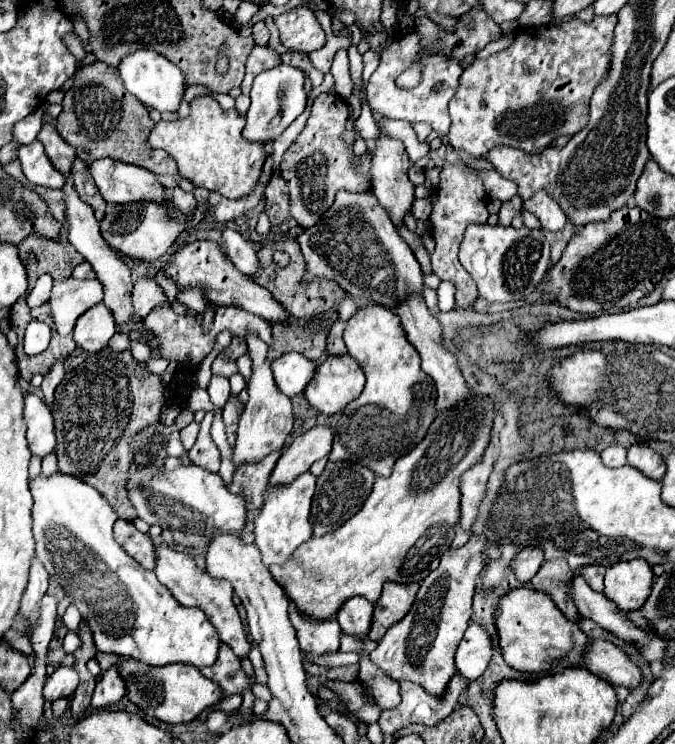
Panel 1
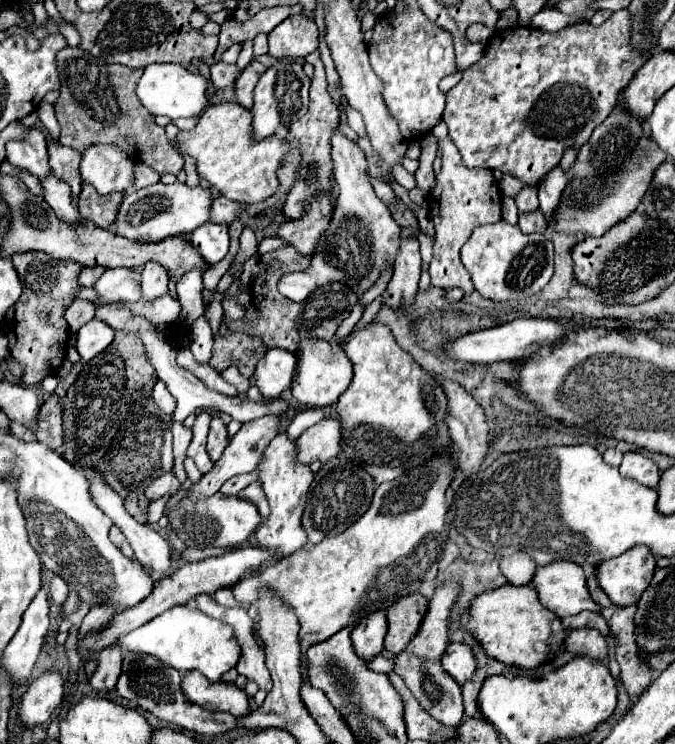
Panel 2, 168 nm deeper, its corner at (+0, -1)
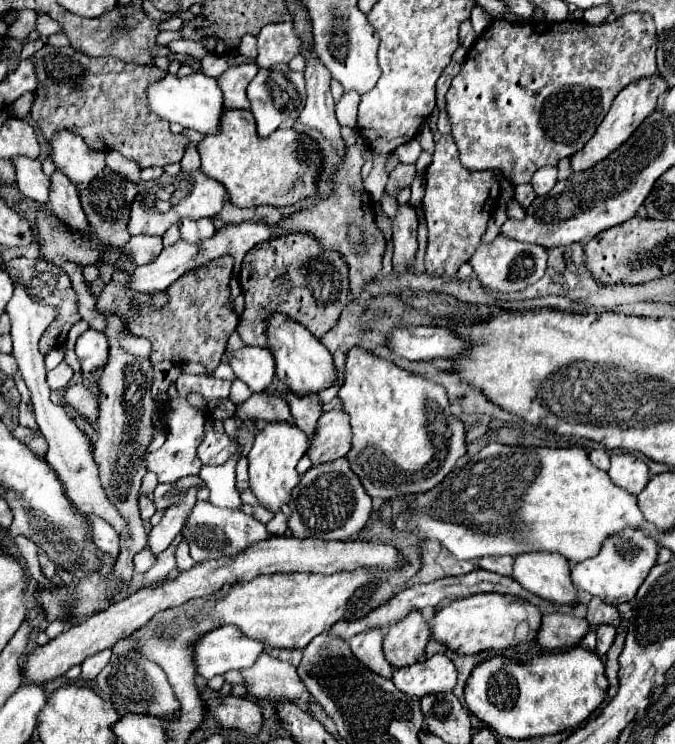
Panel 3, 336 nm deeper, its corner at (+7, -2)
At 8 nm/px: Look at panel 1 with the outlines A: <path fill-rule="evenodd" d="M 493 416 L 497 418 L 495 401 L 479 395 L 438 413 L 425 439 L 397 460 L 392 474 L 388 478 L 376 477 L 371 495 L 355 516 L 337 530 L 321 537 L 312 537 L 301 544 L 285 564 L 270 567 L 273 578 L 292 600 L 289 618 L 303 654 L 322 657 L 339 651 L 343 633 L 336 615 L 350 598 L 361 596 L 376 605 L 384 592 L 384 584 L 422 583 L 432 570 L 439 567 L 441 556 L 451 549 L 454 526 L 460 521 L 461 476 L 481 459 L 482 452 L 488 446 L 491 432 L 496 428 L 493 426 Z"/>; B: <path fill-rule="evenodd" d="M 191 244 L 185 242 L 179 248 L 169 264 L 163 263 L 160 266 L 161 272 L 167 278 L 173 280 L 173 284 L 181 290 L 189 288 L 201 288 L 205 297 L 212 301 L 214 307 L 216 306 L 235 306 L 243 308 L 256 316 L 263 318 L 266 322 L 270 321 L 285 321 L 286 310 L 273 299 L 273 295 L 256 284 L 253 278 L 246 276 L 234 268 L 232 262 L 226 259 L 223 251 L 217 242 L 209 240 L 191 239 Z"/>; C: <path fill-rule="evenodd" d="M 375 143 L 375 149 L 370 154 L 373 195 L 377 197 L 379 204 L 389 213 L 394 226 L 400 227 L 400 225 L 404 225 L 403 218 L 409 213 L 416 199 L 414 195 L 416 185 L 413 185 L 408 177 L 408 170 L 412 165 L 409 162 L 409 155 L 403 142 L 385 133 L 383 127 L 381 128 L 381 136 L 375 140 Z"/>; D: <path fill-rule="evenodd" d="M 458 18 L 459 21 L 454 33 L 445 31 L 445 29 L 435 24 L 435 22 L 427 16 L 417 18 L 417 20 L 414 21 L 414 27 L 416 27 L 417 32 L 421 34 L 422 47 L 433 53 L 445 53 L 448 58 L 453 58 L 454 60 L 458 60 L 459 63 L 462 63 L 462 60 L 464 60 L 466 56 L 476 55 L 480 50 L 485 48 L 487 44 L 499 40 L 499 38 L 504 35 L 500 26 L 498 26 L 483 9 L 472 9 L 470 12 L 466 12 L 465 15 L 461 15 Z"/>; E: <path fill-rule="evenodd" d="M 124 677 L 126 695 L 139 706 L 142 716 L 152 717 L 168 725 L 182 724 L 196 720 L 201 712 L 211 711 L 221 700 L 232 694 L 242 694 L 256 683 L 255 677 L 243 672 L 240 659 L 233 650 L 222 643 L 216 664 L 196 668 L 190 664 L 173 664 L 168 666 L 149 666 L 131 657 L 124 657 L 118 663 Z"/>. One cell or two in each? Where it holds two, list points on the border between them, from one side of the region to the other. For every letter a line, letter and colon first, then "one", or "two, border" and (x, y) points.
A: two, border (293, 606), (311, 619), (322, 620), (335, 617)
B: one
C: one
D: one
E: two, border (200, 669), (206, 677), (220, 687), (225, 696)

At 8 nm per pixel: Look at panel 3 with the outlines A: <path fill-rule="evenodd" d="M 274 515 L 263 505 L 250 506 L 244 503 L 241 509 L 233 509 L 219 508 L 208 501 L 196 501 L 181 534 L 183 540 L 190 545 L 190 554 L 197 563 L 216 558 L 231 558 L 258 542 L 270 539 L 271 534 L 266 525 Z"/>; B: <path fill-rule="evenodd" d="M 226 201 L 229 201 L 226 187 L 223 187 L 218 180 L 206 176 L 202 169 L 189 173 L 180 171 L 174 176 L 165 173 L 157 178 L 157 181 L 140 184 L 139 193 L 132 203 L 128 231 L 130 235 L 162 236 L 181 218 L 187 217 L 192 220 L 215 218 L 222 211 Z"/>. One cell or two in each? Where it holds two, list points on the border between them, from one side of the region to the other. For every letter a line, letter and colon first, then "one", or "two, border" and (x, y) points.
A: two, border (241, 508), (245, 513), (252, 515), (265, 525)
B: one

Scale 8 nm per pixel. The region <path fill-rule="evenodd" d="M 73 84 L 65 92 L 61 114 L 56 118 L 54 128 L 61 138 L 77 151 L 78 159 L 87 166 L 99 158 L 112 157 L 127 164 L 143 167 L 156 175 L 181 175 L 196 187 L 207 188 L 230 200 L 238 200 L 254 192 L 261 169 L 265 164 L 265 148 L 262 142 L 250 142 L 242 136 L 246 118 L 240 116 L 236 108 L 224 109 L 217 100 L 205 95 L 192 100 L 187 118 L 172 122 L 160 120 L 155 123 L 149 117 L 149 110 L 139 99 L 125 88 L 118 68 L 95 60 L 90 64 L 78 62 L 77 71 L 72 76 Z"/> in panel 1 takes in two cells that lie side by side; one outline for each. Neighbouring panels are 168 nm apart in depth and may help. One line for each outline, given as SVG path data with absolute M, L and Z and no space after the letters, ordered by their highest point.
M99 60L90 64L78 62L72 77L73 84L65 92L61 114L57 116L54 128L67 144L75 148L78 159L89 166L99 158L112 157L143 167L152 174L178 175L175 159L149 144L149 133L155 122L149 117L146 106L127 91L118 68Z
M207 95L195 97L190 104L191 112L187 118L176 120L176 122L167 122L162 119L155 123L155 127L149 133L149 144L151 147L161 149L173 157L177 163L178 175L190 180L194 186L207 188L208 191L217 192L230 200L249 196L259 183L261 169L265 164L265 158L268 157L265 148L263 148L264 143L250 142L243 138L242 130L245 127L246 118L240 116L236 108L224 109L218 104L217 100Z

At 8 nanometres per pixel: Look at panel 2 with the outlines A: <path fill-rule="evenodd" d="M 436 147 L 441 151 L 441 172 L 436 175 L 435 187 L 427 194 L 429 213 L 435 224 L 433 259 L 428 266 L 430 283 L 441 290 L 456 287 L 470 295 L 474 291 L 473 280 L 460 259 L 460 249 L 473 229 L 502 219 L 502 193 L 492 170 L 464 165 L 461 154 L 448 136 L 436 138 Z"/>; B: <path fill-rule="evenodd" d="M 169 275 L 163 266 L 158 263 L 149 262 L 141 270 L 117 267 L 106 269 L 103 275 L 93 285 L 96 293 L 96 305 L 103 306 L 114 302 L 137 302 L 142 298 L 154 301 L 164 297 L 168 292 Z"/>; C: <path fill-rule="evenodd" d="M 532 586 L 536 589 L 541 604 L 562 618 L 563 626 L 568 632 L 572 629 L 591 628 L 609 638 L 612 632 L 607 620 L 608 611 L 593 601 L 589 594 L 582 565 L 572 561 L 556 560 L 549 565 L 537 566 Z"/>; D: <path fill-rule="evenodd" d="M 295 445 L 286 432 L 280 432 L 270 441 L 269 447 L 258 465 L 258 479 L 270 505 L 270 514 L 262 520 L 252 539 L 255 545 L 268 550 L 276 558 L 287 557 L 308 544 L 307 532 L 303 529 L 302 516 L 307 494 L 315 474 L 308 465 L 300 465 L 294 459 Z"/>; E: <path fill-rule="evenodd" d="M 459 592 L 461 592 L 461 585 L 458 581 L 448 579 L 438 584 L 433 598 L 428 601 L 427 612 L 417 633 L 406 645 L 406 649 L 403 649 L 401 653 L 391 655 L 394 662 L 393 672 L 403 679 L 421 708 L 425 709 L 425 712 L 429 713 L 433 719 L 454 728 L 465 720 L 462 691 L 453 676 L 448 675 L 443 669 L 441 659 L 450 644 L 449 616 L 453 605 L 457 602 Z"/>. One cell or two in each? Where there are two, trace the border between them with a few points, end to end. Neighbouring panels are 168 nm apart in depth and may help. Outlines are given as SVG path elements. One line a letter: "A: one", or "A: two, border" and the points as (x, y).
A: one
B: two, border (141, 270), (139, 284), (142, 297)
C: two, border (606, 615), (601, 612), (583, 609), (562, 618)
D: one
E: one

